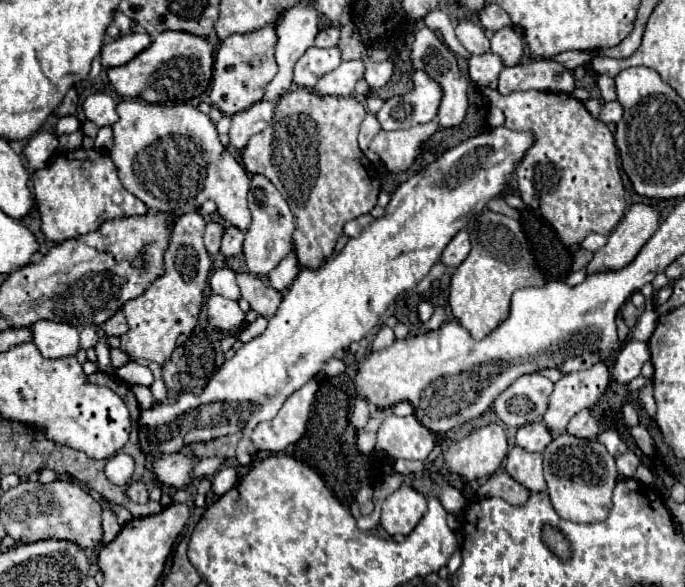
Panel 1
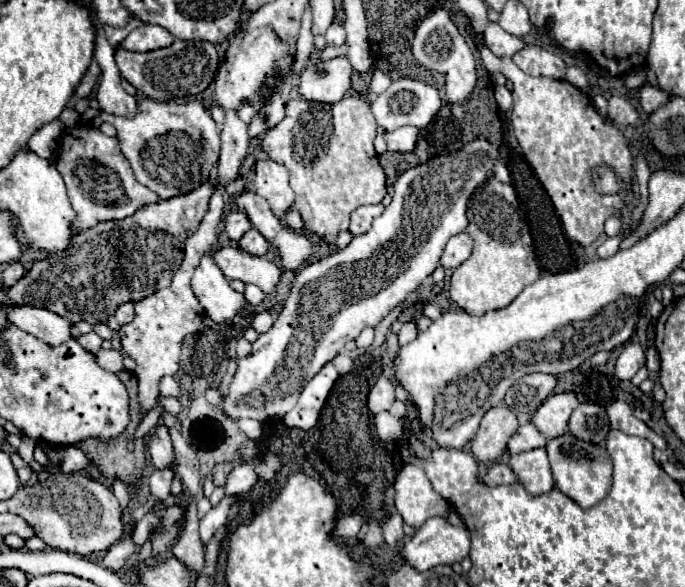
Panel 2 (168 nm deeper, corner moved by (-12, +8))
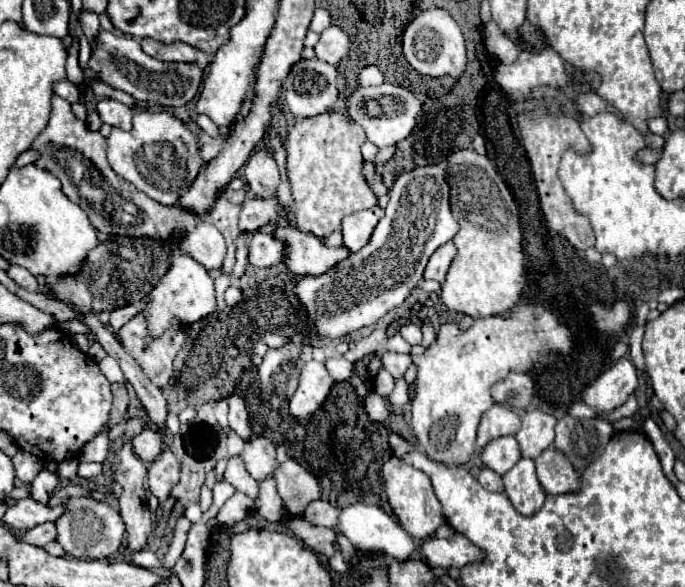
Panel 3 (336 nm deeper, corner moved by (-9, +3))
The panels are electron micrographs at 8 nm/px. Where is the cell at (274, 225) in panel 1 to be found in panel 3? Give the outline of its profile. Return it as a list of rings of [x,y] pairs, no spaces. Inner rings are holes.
[[[255,149],[245,163],[245,179],[249,191],[257,197],[273,197],[279,185],[279,171],[273,153],[265,149]]]

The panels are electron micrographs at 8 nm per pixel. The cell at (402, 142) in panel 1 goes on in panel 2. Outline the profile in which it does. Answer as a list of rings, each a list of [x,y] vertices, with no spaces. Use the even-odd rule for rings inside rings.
[[[404,126],[404,128],[384,134],[388,150],[392,150],[392,152],[412,152],[416,148],[418,138],[420,138],[420,130],[412,128],[412,126]]]

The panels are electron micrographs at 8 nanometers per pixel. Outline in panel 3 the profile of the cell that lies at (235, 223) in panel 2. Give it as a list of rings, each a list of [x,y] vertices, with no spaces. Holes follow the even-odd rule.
[[[277,197],[247,199],[243,203],[243,211],[239,215],[239,229],[255,231],[255,229],[267,225],[269,221],[275,221],[277,215],[279,215],[279,199]]]

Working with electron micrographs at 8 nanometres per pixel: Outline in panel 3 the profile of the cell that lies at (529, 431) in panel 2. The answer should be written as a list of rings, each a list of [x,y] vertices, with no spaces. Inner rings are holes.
[[[497,437],[479,451],[479,459],[485,467],[503,475],[521,459],[521,451],[515,437]]]

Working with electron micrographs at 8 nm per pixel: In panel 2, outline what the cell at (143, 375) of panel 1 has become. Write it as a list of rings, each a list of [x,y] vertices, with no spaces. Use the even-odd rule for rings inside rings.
[[[164,376],[164,380],[160,380],[160,394],[164,394],[164,396],[180,394],[180,388],[178,388],[178,382],[174,380],[174,376]]]

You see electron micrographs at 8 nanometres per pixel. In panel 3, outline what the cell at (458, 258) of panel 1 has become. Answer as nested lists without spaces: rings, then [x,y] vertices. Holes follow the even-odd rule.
[[[453,241],[441,245],[431,257],[429,257],[429,263],[425,267],[425,273],[423,273],[423,279],[435,279],[439,283],[445,281],[445,275],[447,275],[447,269],[451,265],[455,257],[455,245]]]

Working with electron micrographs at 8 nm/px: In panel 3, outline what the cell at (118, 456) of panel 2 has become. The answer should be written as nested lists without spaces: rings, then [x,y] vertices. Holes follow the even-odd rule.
[[[113,385],[113,409],[111,409],[111,421],[107,425],[107,429],[111,429],[113,425],[117,425],[125,411],[127,411],[127,403],[129,403],[129,395],[127,395],[127,389],[123,385]]]

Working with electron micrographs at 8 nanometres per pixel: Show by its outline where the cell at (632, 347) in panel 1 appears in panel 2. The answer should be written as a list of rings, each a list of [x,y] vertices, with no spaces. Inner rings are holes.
[[[628,342],[616,360],[616,376],[620,380],[632,380],[632,376],[640,370],[640,366],[646,364],[644,348],[638,342]]]

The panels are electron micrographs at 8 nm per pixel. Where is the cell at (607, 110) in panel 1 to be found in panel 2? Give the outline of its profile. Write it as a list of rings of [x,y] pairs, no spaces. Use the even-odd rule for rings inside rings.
[[[644,86],[638,90],[638,110],[640,112],[652,112],[664,102],[666,102],[666,94],[652,86]]]

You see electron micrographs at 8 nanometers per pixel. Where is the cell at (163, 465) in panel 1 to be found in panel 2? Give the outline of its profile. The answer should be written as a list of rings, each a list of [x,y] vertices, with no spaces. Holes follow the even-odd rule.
[[[156,426],[154,434],[148,436],[148,454],[152,458],[152,464],[156,468],[174,468],[176,456],[174,456],[174,444],[170,438],[170,432],[166,426]]]

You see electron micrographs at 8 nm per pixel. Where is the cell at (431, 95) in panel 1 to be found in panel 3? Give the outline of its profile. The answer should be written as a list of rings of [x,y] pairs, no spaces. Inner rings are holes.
[[[383,83],[377,87],[355,89],[351,97],[345,101],[345,113],[351,121],[359,123],[365,129],[367,139],[371,143],[375,143],[377,147],[387,147],[387,145],[397,145],[413,131],[415,119],[421,113],[421,101],[399,85]]]

